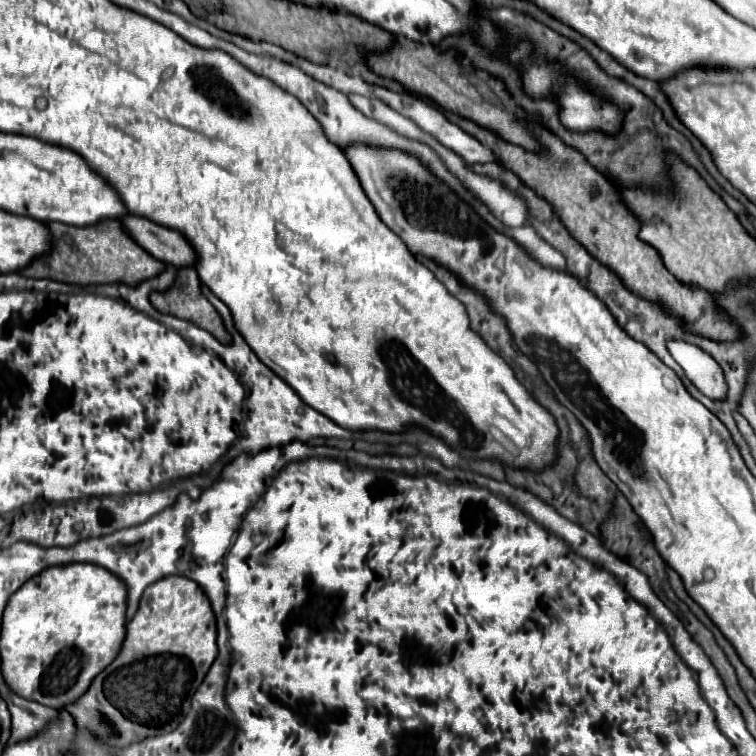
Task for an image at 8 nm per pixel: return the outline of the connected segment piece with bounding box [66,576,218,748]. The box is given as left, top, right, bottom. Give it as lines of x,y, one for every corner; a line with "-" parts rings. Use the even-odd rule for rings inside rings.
166,576
146,588
136,616
128,622
126,640
118,658
110,664
110,668
94,678
94,684
84,696
66,708
74,712
78,728
94,730
102,742
114,744
116,748
152,734
170,732
186,718
194,692
218,656
216,636
216,614
204,590
186,576

